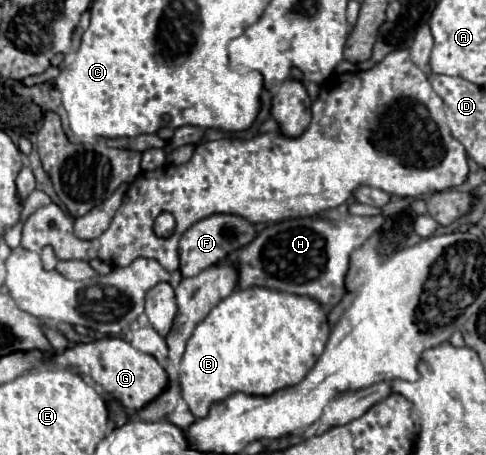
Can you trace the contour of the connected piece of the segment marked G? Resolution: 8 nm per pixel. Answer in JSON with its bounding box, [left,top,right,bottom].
[62,336,168,410]

